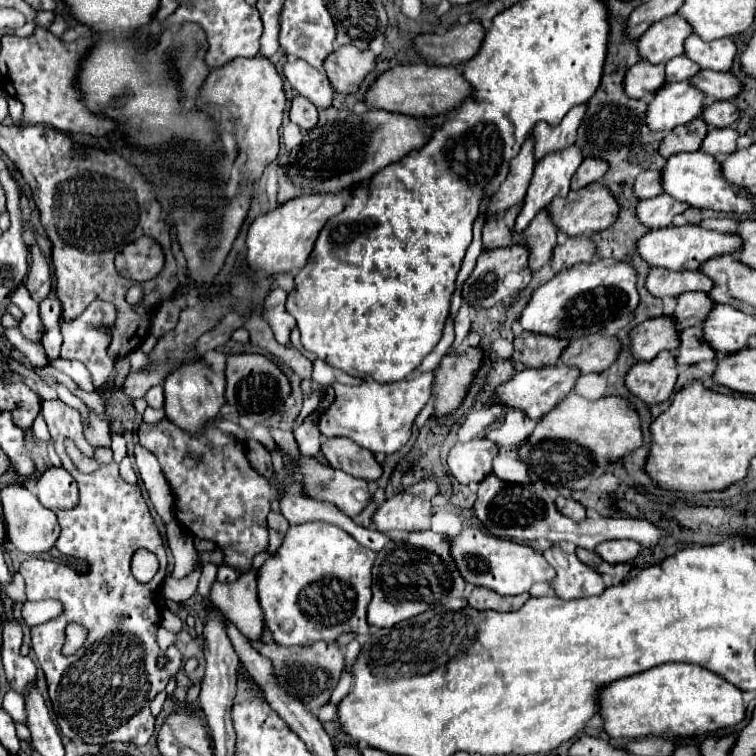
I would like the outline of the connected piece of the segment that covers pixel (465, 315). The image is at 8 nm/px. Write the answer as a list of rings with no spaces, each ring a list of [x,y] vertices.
[[[463,303],[461,309],[459,309],[459,313],[457,313],[457,317],[455,317],[455,335],[457,337],[455,337],[453,347],[459,347],[461,345],[461,341],[469,333],[469,327],[471,327],[471,307]]]

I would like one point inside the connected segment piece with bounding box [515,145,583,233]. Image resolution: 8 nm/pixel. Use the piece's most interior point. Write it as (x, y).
(552, 176)

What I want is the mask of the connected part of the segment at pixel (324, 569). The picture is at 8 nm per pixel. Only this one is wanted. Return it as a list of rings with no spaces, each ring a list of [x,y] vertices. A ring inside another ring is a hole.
[[[311,521],[301,525],[291,525],[283,545],[275,555],[259,569],[257,589],[259,603],[265,611],[265,625],[279,645],[313,645],[317,641],[335,641],[339,633],[367,633],[367,605],[371,601],[371,567],[377,553],[361,547],[343,529]]]

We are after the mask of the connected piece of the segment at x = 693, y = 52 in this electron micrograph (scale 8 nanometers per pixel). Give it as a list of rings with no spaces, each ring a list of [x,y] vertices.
[[[695,33],[685,41],[685,55],[699,63],[701,69],[713,71],[729,71],[733,67],[733,59],[737,55],[737,47],[731,39],[717,39],[711,43],[701,41]]]

